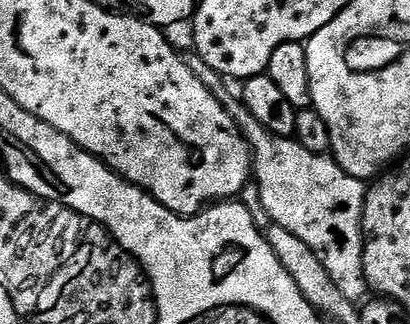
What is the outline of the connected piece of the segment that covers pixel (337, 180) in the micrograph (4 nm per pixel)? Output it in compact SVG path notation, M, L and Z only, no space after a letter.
M191 51L186 54L188 67L209 87L209 91L223 104L225 111L237 123L243 137L253 150L253 181L259 184L259 201L270 220L297 235L301 243L313 250L321 259L329 279L337 283L341 295L356 303L368 296L365 267L363 266L363 208L368 186L349 175L336 163L334 156L307 151L296 139L278 137L269 132L254 115L243 106L242 100L230 89L232 86L209 63Z

